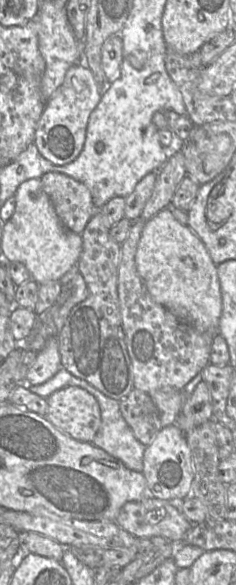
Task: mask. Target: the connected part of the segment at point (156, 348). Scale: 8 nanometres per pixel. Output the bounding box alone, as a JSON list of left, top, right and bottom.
[57,209,213,401]

